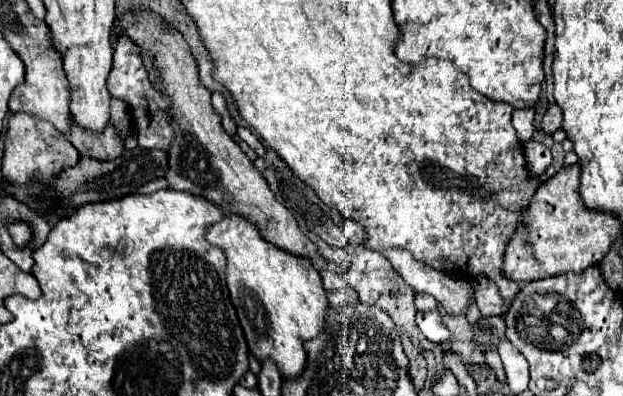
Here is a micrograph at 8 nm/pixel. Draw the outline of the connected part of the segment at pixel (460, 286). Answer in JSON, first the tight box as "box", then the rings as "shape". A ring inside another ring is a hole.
{"box":[384,250,474,318],"shape":[[[386,250],[384,256],[392,262],[394,270],[414,288],[414,292],[426,292],[434,296],[448,316],[466,318],[468,302],[474,300],[474,288],[462,278],[452,278],[444,272],[438,272],[410,256],[404,250]]]}

